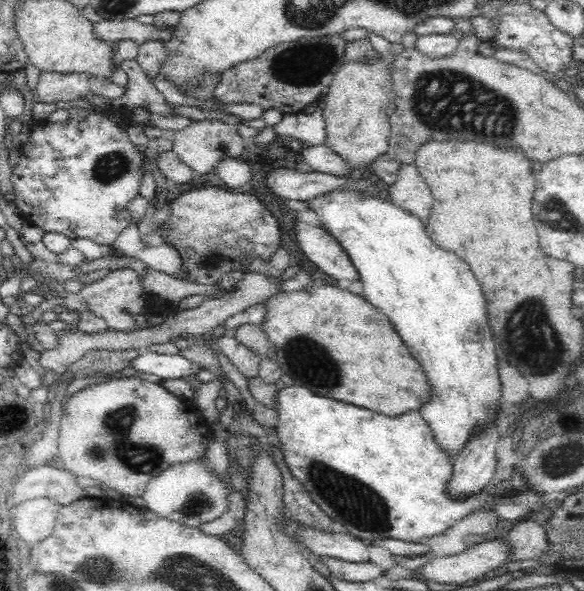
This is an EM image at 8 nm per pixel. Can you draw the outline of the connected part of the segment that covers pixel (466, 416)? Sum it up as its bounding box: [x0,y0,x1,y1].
[311,194,503,503]

